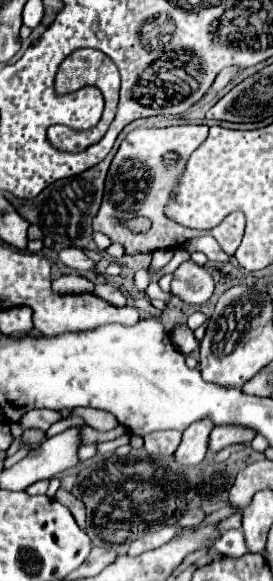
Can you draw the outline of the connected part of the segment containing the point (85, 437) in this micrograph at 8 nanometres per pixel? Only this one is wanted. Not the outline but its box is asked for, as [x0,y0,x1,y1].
[80,424,128,446]

